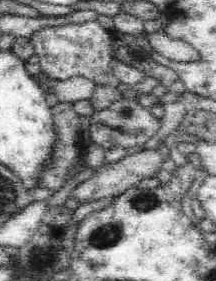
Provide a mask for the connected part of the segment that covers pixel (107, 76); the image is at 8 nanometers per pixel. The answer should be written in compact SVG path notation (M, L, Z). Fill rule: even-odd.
M91 20L81 24L66 24L59 26L46 26L30 36L30 42L34 46L35 53L40 56L40 70L54 81L62 81L71 77L83 77L97 84L117 86L120 80L114 75L111 61L116 45L111 31L105 29L99 21Z

